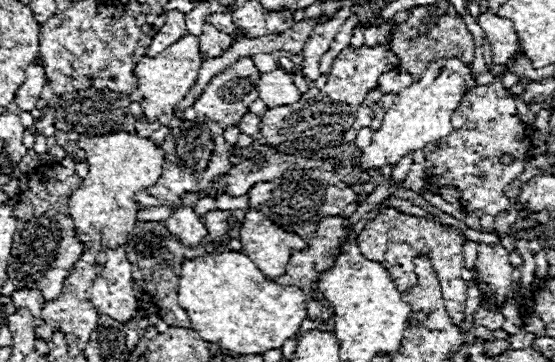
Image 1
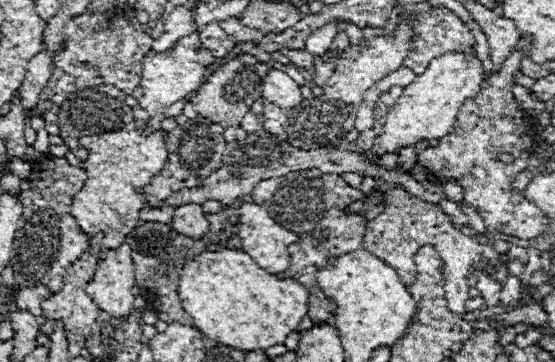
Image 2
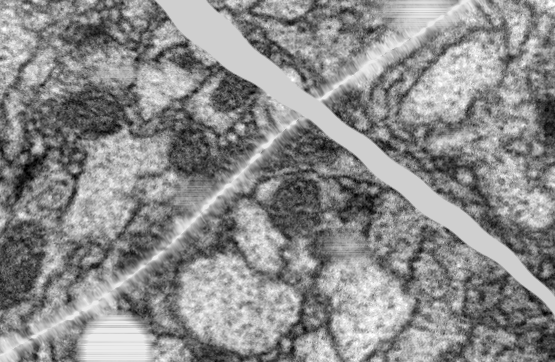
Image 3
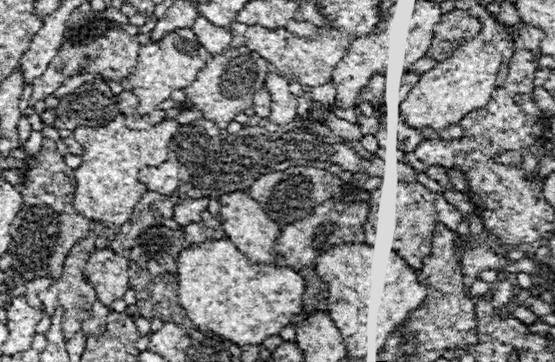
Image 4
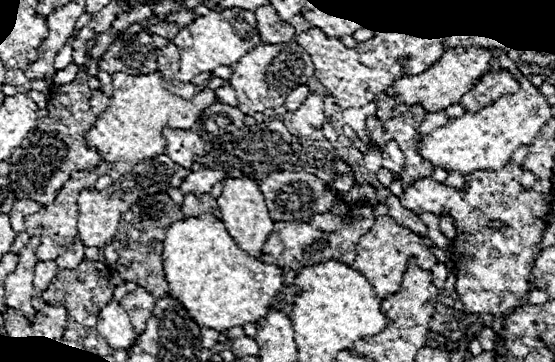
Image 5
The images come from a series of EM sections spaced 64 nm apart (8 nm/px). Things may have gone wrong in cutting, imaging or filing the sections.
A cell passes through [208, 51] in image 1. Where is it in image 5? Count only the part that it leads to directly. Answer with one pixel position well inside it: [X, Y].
[273, 32]

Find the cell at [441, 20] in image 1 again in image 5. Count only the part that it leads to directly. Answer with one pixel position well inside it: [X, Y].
[494, 85]

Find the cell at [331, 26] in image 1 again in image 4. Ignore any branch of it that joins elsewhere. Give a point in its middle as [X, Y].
[305, 29]

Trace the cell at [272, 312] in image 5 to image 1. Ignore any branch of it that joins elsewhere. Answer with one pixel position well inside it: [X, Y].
[317, 360]

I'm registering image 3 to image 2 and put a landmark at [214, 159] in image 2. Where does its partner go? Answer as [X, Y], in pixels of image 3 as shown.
[207, 165]

